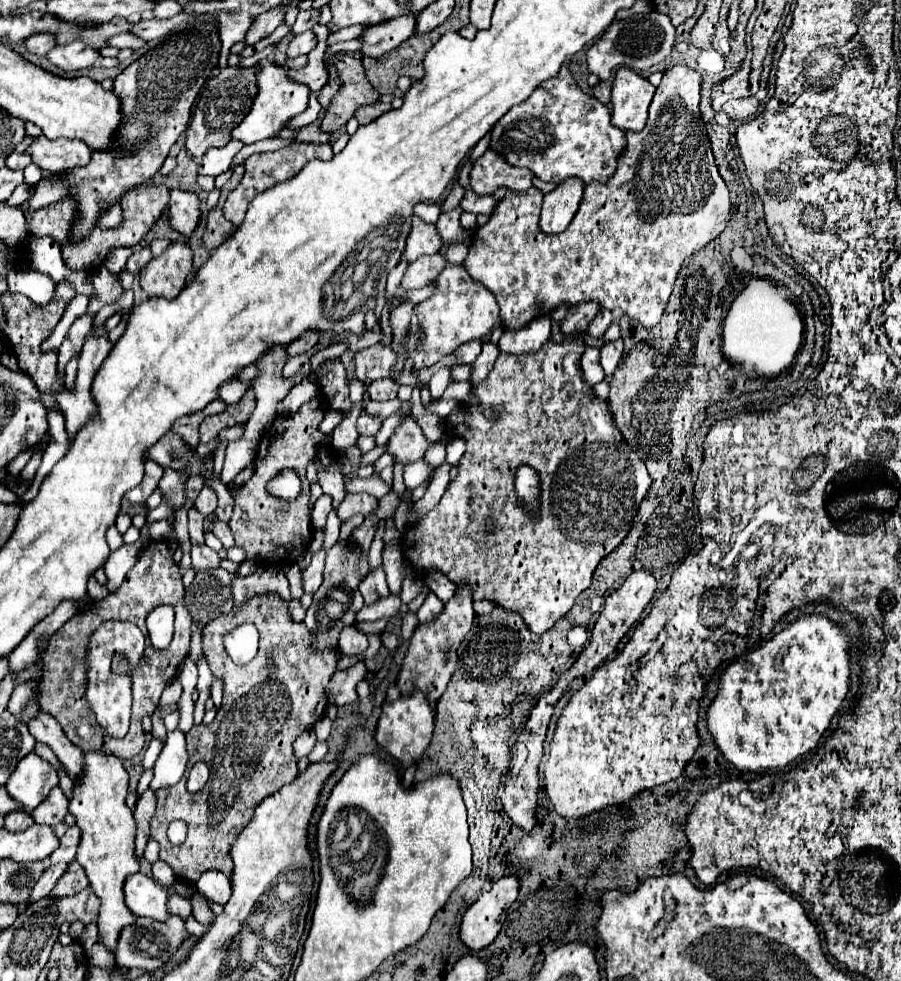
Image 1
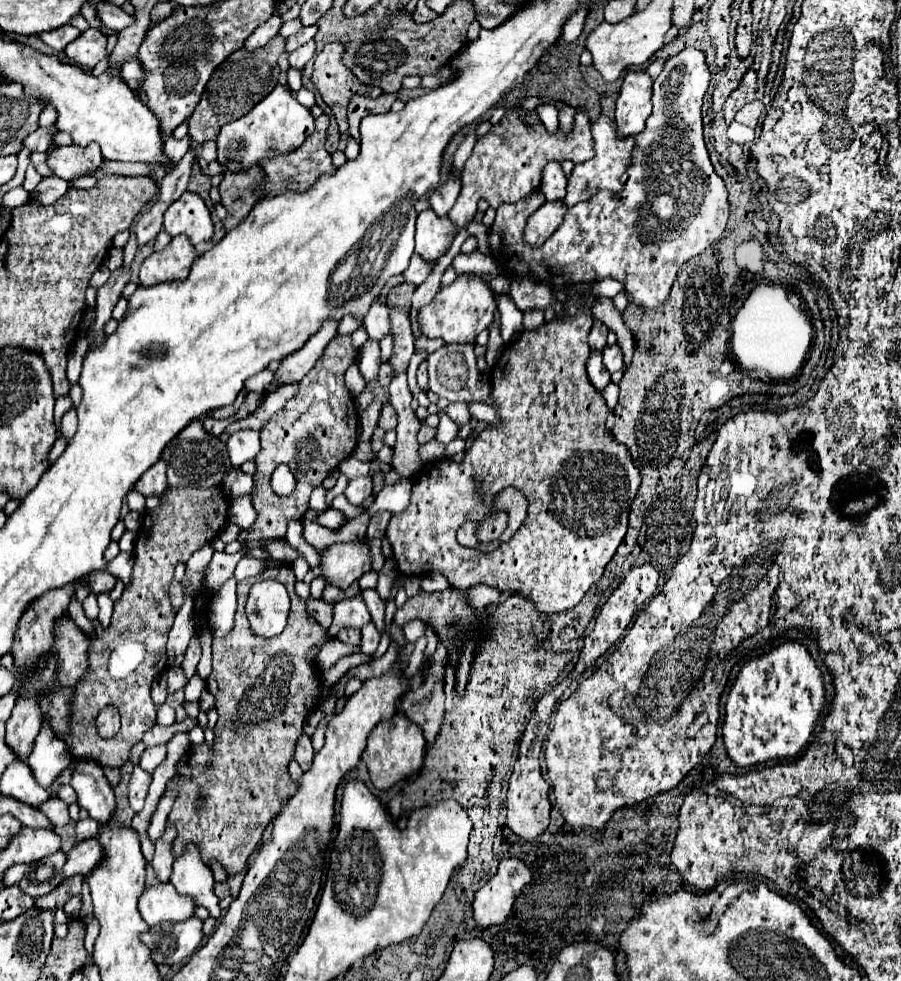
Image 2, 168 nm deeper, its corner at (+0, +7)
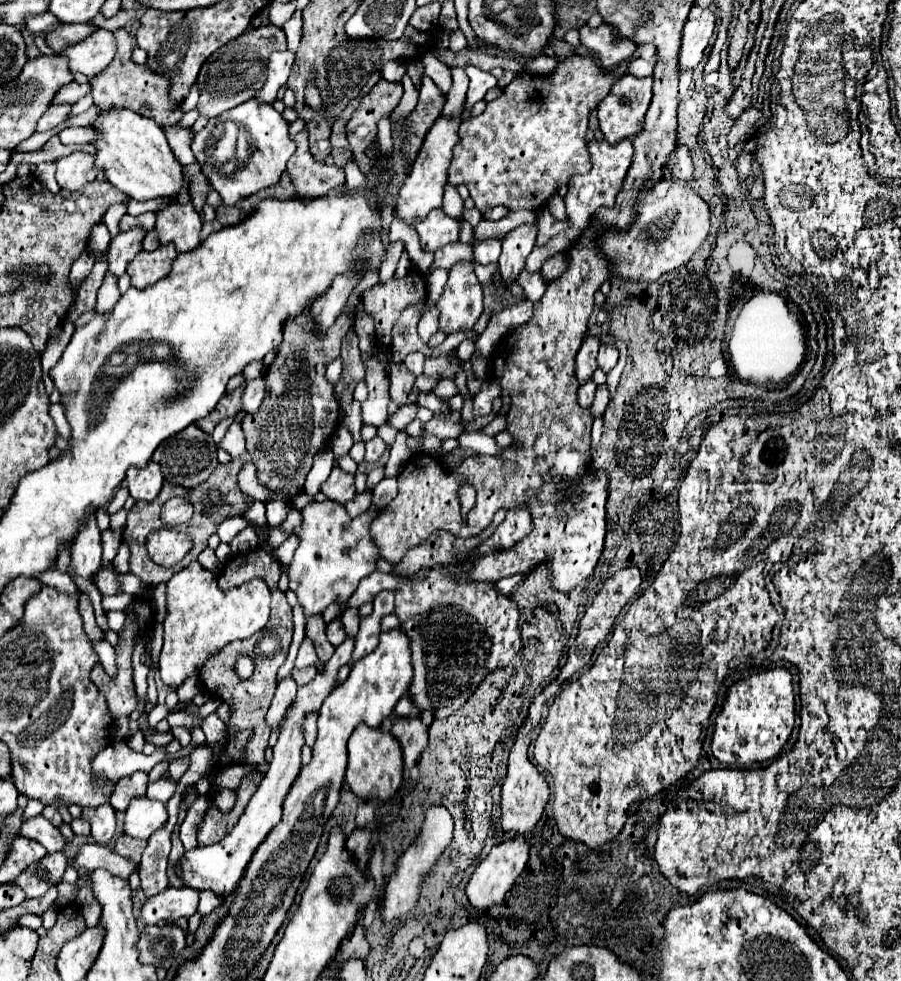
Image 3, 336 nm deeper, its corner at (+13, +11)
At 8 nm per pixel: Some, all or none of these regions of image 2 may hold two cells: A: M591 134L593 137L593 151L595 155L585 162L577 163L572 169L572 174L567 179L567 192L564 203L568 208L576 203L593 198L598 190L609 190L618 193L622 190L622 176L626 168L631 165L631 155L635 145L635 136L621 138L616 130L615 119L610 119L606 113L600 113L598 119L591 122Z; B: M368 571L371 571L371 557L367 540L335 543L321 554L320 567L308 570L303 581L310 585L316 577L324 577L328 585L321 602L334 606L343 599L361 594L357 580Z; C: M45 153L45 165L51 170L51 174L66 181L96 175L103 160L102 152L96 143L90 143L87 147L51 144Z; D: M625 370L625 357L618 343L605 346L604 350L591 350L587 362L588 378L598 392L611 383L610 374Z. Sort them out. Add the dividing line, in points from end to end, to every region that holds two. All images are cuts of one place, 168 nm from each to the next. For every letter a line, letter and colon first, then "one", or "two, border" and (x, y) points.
A: one
B: two, border (356, 582), (346, 589), (340, 589), (332, 584), (328, 585)
C: one
D: two, border (603, 350), (602, 364), (611, 373)

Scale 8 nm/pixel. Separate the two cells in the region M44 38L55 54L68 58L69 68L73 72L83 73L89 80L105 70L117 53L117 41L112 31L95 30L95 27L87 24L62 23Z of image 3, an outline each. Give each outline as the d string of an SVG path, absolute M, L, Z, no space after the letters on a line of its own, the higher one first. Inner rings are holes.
M62 23L44 38L49 48L51 48L55 54L61 54L61 52L67 50L67 48L85 41L86 38L93 35L94 30L95 27L87 24Z
M98 29L82 43L62 51L61 55L68 58L69 68L73 72L83 73L90 80L106 69L116 53L115 34L112 31Z

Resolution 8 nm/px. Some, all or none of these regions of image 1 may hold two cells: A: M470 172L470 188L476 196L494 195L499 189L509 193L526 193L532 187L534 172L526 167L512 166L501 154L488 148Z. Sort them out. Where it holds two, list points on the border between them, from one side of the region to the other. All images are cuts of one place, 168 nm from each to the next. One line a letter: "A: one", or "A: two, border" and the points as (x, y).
A: one

